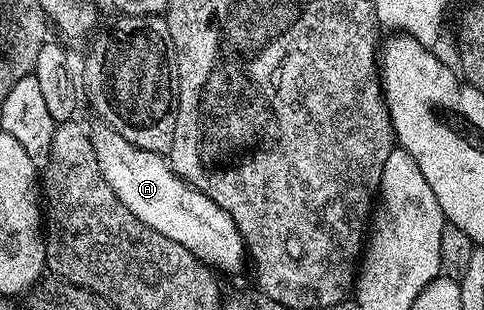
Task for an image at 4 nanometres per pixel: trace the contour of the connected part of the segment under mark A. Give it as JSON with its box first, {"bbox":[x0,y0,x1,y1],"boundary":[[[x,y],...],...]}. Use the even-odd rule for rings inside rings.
{"bbox":[91,127,246,272],"boundary":[[[94,127],[91,135],[99,170],[119,202],[123,202],[123,206],[127,206],[127,210],[131,210],[139,222],[151,226],[151,230],[163,234],[163,238],[171,238],[171,242],[183,246],[214,269],[237,272],[244,264],[246,267],[245,239],[235,226],[231,214],[211,202],[207,194],[180,180],[162,153],[148,152],[127,142],[127,138],[111,127],[97,127],[101,128]]]}

